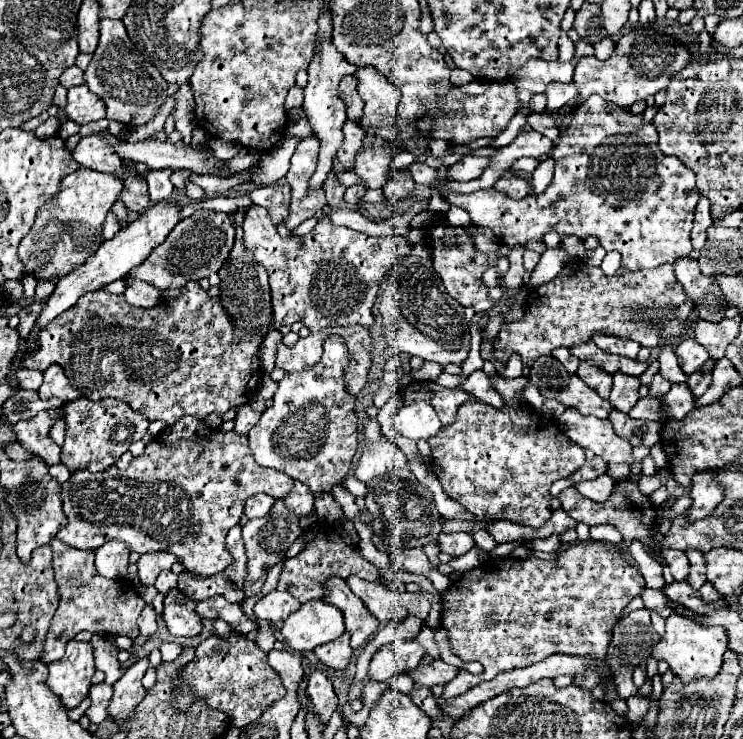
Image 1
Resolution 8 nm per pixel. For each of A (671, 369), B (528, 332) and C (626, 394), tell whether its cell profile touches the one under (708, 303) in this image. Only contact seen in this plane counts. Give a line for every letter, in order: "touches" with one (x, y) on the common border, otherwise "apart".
A: apart
B: touches (684, 291)
C: apart

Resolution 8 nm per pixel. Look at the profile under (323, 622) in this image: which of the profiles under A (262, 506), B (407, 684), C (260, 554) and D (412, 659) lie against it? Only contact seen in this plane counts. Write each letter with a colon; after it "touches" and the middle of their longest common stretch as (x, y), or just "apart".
A: apart
B: apart
C: apart
D: apart

